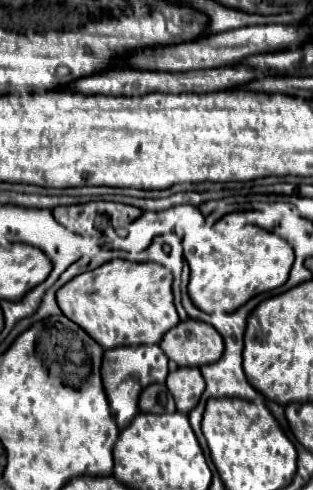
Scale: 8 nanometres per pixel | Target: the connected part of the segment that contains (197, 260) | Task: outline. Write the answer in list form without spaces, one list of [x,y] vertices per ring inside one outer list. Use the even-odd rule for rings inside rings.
[[[224,215],[218,223],[210,227],[210,237],[194,237],[184,235],[184,257],[190,268],[190,279],[188,283],[188,294],[192,297],[192,303],[202,309],[204,313],[234,313],[238,307],[242,307],[252,297],[278,289],[288,281],[294,253],[292,247],[286,241],[280,241],[274,233],[268,233],[256,225],[242,223],[232,215]]]

